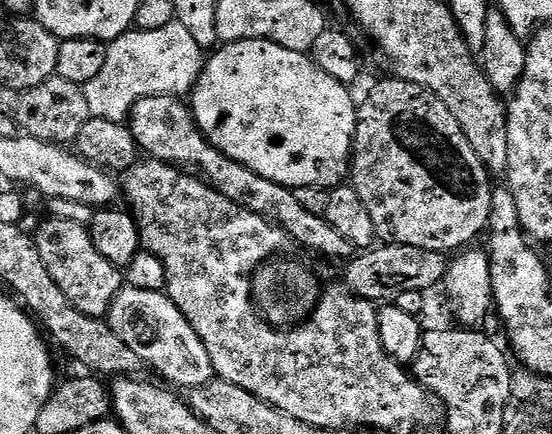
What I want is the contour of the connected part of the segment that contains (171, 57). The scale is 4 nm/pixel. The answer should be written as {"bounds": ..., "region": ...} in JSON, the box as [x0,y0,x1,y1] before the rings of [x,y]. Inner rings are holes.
{"bounds":[84,20,207,122],"region":[[[176,20],[167,24],[167,28],[130,28],[108,43],[108,47],[103,72],[84,88],[90,115],[116,122],[125,122],[135,104],[147,96],[188,95],[200,80],[207,61],[206,51],[195,41],[195,36]]]}

